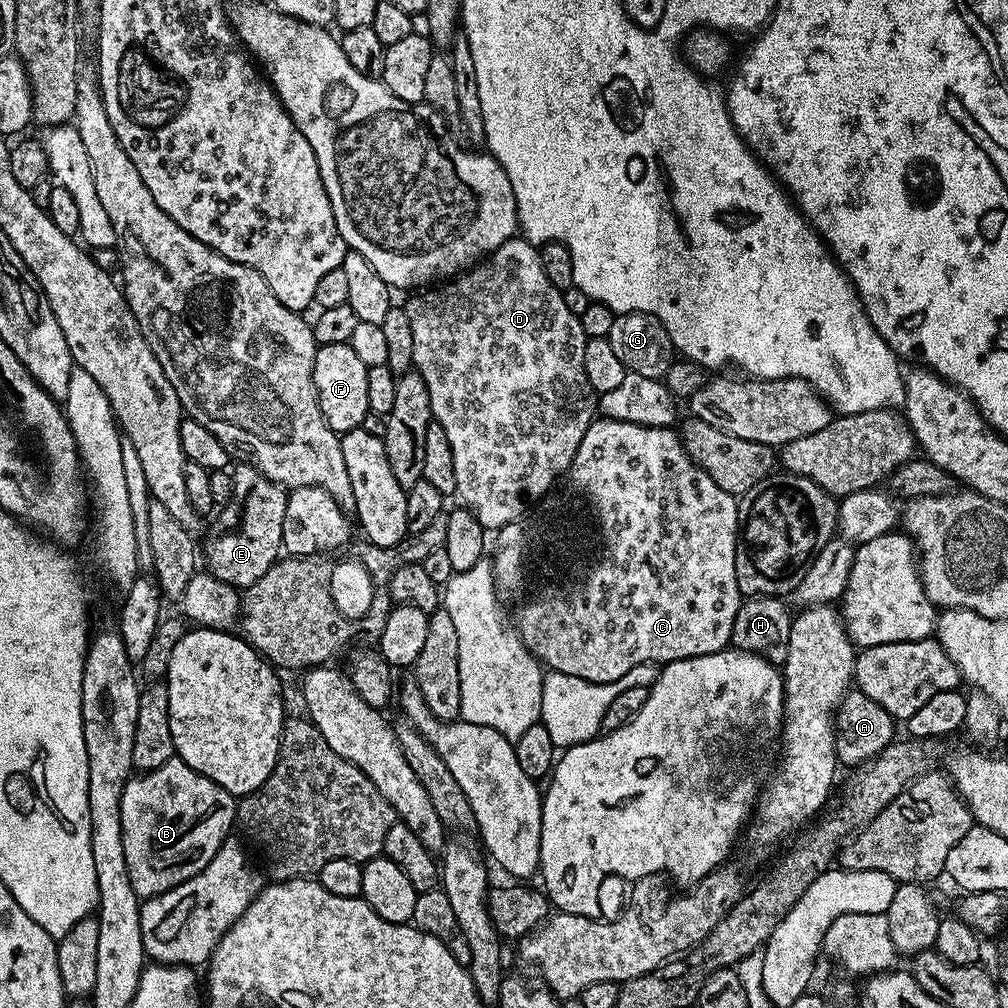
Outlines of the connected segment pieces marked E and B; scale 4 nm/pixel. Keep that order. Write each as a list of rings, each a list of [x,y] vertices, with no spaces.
[[[240,462],[235,467],[231,469],[232,496],[227,504],[219,509],[220,513],[215,513],[216,521],[208,532],[209,540],[202,544],[202,564],[206,572],[214,578],[243,590],[254,586],[254,582],[258,582],[258,578],[262,578],[262,574],[266,574],[266,570],[270,570],[270,566],[281,559],[282,522],[286,522],[288,492],[270,478],[266,478],[252,464]]]
[[[179,758],[166,761],[153,772],[133,775],[122,790],[120,813],[122,851],[126,854],[126,874],[130,874],[134,894],[141,898],[157,896],[202,871],[230,836],[236,824],[237,803],[237,797]]]

